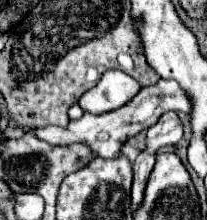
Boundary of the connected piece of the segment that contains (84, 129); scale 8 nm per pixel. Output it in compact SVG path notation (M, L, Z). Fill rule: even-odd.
M160 80L154 86L146 86L142 88L128 104L124 104L118 110L112 112L104 112L104 114L92 114L92 112L84 112L84 116L80 120L70 122L68 128L58 128L58 126L46 126L46 128L36 128L32 132L36 132L38 138L50 142L50 144L72 144L72 142L82 142L86 146L90 146L90 150L100 158L114 158L120 152L120 146L136 136L138 132L142 132L144 128L150 128L152 124L158 122L158 118L164 112L186 112L190 114L190 100L184 94L184 90L174 84L174 82L166 82Z

